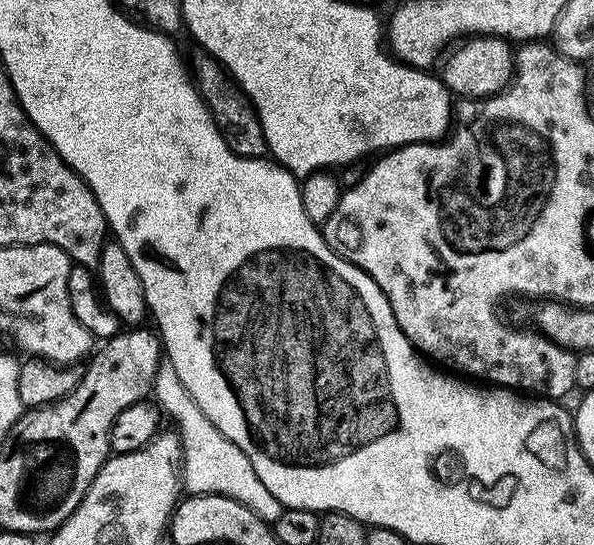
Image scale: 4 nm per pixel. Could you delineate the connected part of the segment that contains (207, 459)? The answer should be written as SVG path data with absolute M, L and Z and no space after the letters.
M162 361L155 373L155 381L151 392L156 406L166 416L173 418L172 426L181 436L181 469L183 472L183 487L189 495L226 495L251 509L260 519L272 525L281 516L282 505L259 481L259 473L251 465L247 453L239 449L199 409L197 402L187 393L187 385L179 381L179 373L168 361Z

